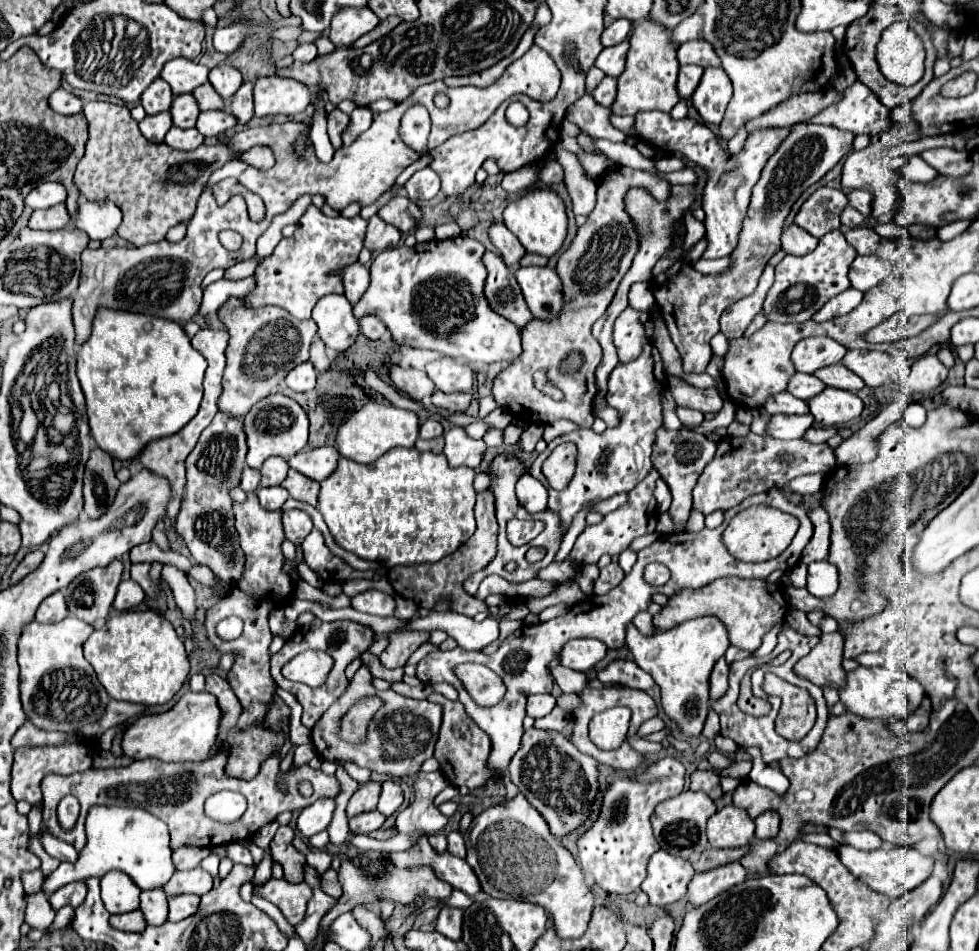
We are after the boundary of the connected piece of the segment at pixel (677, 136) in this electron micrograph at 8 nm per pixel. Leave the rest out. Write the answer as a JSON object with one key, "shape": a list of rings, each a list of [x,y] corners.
{"shape":[[[645,112],[637,114],[637,134],[641,140],[653,144],[655,148],[669,152],[669,154],[681,154],[683,158],[703,166],[709,170],[709,180],[703,190],[703,210],[705,210],[705,234],[709,240],[709,246],[705,250],[705,258],[715,260],[729,256],[737,244],[739,244],[739,234],[741,226],[747,214],[749,198],[751,198],[751,188],[757,184],[759,174],[769,160],[769,154],[781,144],[781,138],[789,134],[789,128],[767,128],[767,130],[757,130],[753,132],[747,142],[745,150],[737,156],[727,156],[719,142],[717,136],[705,126],[699,124],[693,118],[683,118],[683,120],[673,120],[665,112]]]}

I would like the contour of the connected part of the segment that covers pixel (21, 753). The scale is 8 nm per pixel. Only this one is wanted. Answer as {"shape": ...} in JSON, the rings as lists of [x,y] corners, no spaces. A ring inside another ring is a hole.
{"shape":[[[77,736],[77,740],[59,744],[59,746],[39,746],[39,748],[19,748],[15,750],[15,762],[11,772],[11,794],[15,800],[25,800],[31,804],[41,802],[41,780],[47,774],[73,774],[83,772],[91,766],[93,750],[85,744],[85,738]]]}

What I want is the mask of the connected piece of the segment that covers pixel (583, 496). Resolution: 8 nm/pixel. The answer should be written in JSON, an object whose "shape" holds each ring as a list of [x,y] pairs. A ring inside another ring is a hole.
{"shape":[[[649,344],[643,348],[641,356],[635,360],[635,362],[629,362],[629,364],[619,364],[611,374],[609,374],[609,392],[607,392],[607,404],[617,408],[619,410],[619,416],[621,416],[621,424],[617,428],[611,428],[611,430],[605,430],[603,434],[595,434],[593,430],[573,430],[569,434],[563,434],[563,436],[557,436],[553,442],[547,444],[545,452],[539,454],[529,470],[529,474],[537,480],[541,480],[543,484],[547,484],[545,476],[541,474],[541,464],[549,454],[553,451],[555,446],[561,444],[561,442],[573,442],[577,446],[583,446],[583,450],[579,450],[579,456],[577,456],[577,472],[573,476],[573,480],[569,482],[569,486],[561,492],[553,490],[551,486],[547,486],[549,490],[549,504],[547,504],[547,510],[555,512],[559,516],[559,526],[563,532],[567,532],[571,528],[571,522],[575,518],[577,512],[585,510],[585,508],[591,508],[595,506],[597,502],[601,500],[607,500],[609,496],[617,494],[617,492],[629,492],[633,490],[651,470],[653,470],[653,464],[651,464],[651,448],[653,448],[653,442],[655,442],[655,432],[661,428],[663,424],[663,406],[661,406],[661,394],[663,394],[663,388],[667,388],[667,376],[665,376],[665,370],[663,370],[663,362],[661,362],[661,356],[657,354],[655,346]]]}

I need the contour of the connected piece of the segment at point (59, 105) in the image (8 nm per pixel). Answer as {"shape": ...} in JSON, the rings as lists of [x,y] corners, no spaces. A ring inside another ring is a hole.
{"shape":[[[57,88],[51,96],[49,96],[49,106],[57,112],[57,114],[77,114],[81,112],[83,102],[73,96],[71,92],[67,92],[65,88]]]}

